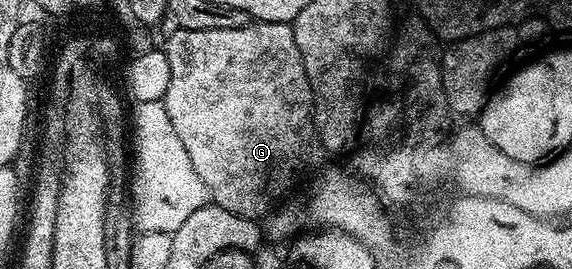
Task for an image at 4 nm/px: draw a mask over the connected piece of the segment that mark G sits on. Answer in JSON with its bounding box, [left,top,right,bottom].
[161,20,324,217]

